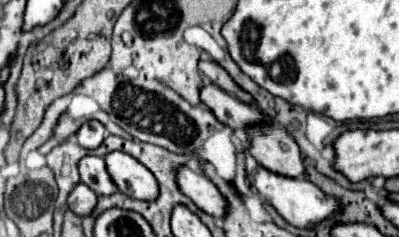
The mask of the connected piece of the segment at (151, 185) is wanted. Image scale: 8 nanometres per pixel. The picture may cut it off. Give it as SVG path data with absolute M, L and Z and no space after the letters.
M116 151L106 155L106 165L116 187L132 197L142 201L154 201L158 197L158 181L156 177L132 155Z

